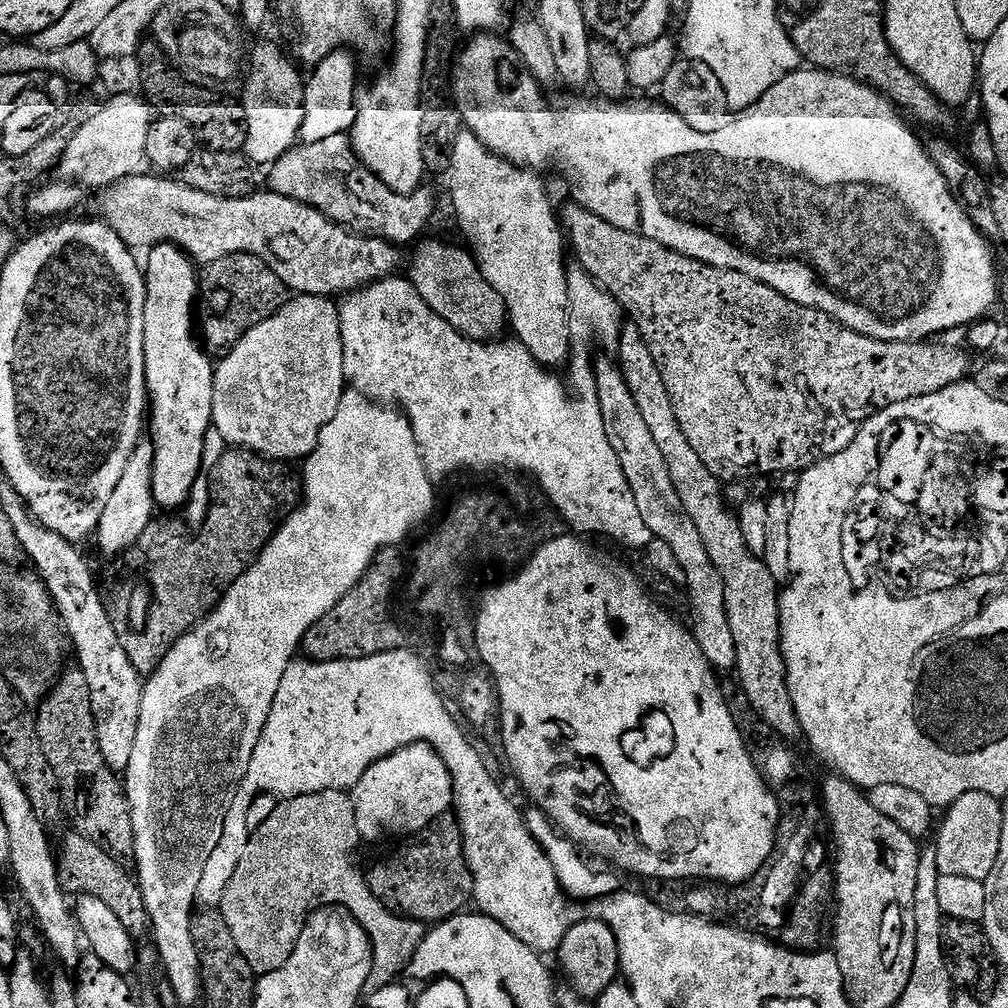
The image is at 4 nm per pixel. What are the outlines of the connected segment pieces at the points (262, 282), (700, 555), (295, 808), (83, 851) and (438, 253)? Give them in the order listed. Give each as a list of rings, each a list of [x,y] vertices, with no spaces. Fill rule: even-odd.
[[[234,254],[203,265],[198,272],[198,328],[204,331],[203,343],[209,349],[230,350],[250,329],[273,316],[289,296],[282,278],[257,256]]]
[[[597,359],[594,371],[596,393],[606,426],[606,438],[610,438],[614,454],[618,454],[622,474],[626,474],[626,482],[630,482],[634,502],[638,502],[638,514],[642,514],[642,522],[646,522],[653,537],[664,540],[666,546],[674,550],[678,563],[682,566],[683,587],[688,588],[688,604],[692,607],[690,631],[698,642],[698,650],[702,650],[706,662],[710,662],[713,669],[735,669],[734,630],[730,630],[730,618],[726,618],[726,598],[722,578],[710,562],[710,554],[706,554],[702,534],[698,534],[698,526],[690,522],[690,514],[686,514],[682,498],[678,498],[678,490],[674,490],[674,482],[670,482],[670,470],[666,466],[666,458],[662,458],[662,450],[658,450],[658,445],[650,435],[650,429],[642,419],[642,410],[638,410],[638,402],[634,402],[630,386],[626,386],[626,378],[620,373],[619,363],[615,359]]]
[[[322,790],[318,794],[280,800],[277,805],[260,825],[255,825],[246,852],[218,905],[218,911],[222,918],[226,918],[226,926],[230,926],[230,934],[238,945],[238,954],[246,958],[250,970],[257,977],[270,974],[281,968],[286,958],[290,958],[309,915],[317,908],[335,906],[345,908],[360,923],[362,930],[366,930],[372,943],[372,969],[367,991],[395,985],[401,979],[399,976],[407,973],[415,951],[422,945],[426,928],[419,920],[394,915],[386,910],[386,906],[382,906],[382,902],[378,902],[378,898],[374,898],[367,875],[362,868],[360,872],[356,865],[356,851],[362,846],[362,839],[355,821],[351,795],[338,790]]]
[[[69,831],[69,836],[61,844],[58,844],[58,875],[60,884],[65,893],[79,894],[80,896],[93,896],[101,902],[106,902],[114,914],[118,914],[118,922],[126,926],[133,937],[140,938],[140,935],[147,933],[150,928],[150,921],[146,912],[146,906],[142,902],[140,886],[130,875],[123,863],[106,854],[90,838],[86,838],[81,832]]]
[[[424,238],[415,245],[412,265],[406,272],[406,279],[418,290],[422,302],[434,310],[440,318],[456,331],[471,340],[492,342],[503,337],[509,323],[508,311],[494,286],[482,278],[482,270],[476,265],[476,258],[467,247],[451,248],[440,240]]]

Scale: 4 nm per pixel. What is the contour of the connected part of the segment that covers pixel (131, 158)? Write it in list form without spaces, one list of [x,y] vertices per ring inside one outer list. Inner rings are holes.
[[[139,95],[112,96],[104,105],[73,131],[69,146],[58,167],[61,181],[77,184],[84,190],[107,190],[127,176],[138,176],[146,168],[146,134],[154,119],[151,107]]]

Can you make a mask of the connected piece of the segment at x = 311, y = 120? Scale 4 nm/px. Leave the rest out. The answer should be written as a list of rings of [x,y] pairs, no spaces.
[[[337,50],[330,53],[324,61],[315,65],[311,69],[312,77],[307,77],[304,85],[305,90],[305,117],[302,118],[299,139],[306,144],[323,142],[326,138],[334,138],[347,133],[351,129],[352,121],[355,119],[356,94],[358,83],[356,84],[356,63],[357,57],[348,50]]]

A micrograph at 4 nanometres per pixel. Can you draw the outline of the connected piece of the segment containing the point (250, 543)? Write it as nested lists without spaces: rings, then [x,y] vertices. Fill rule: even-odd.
[[[229,447],[224,451],[228,452],[222,453],[212,468],[212,505],[208,508],[204,529],[197,536],[187,536],[178,521],[156,518],[138,542],[123,553],[120,577],[116,580],[116,601],[110,604],[112,625],[122,642],[122,650],[126,650],[141,677],[151,676],[164,655],[219,604],[234,581],[256,561],[278,525],[297,503],[298,480],[288,473],[287,463],[273,462],[242,448]]]

